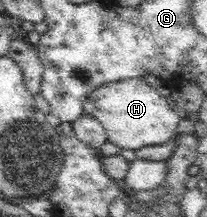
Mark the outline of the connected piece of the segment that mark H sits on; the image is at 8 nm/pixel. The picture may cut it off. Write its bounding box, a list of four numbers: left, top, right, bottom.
[92,79,181,150]

